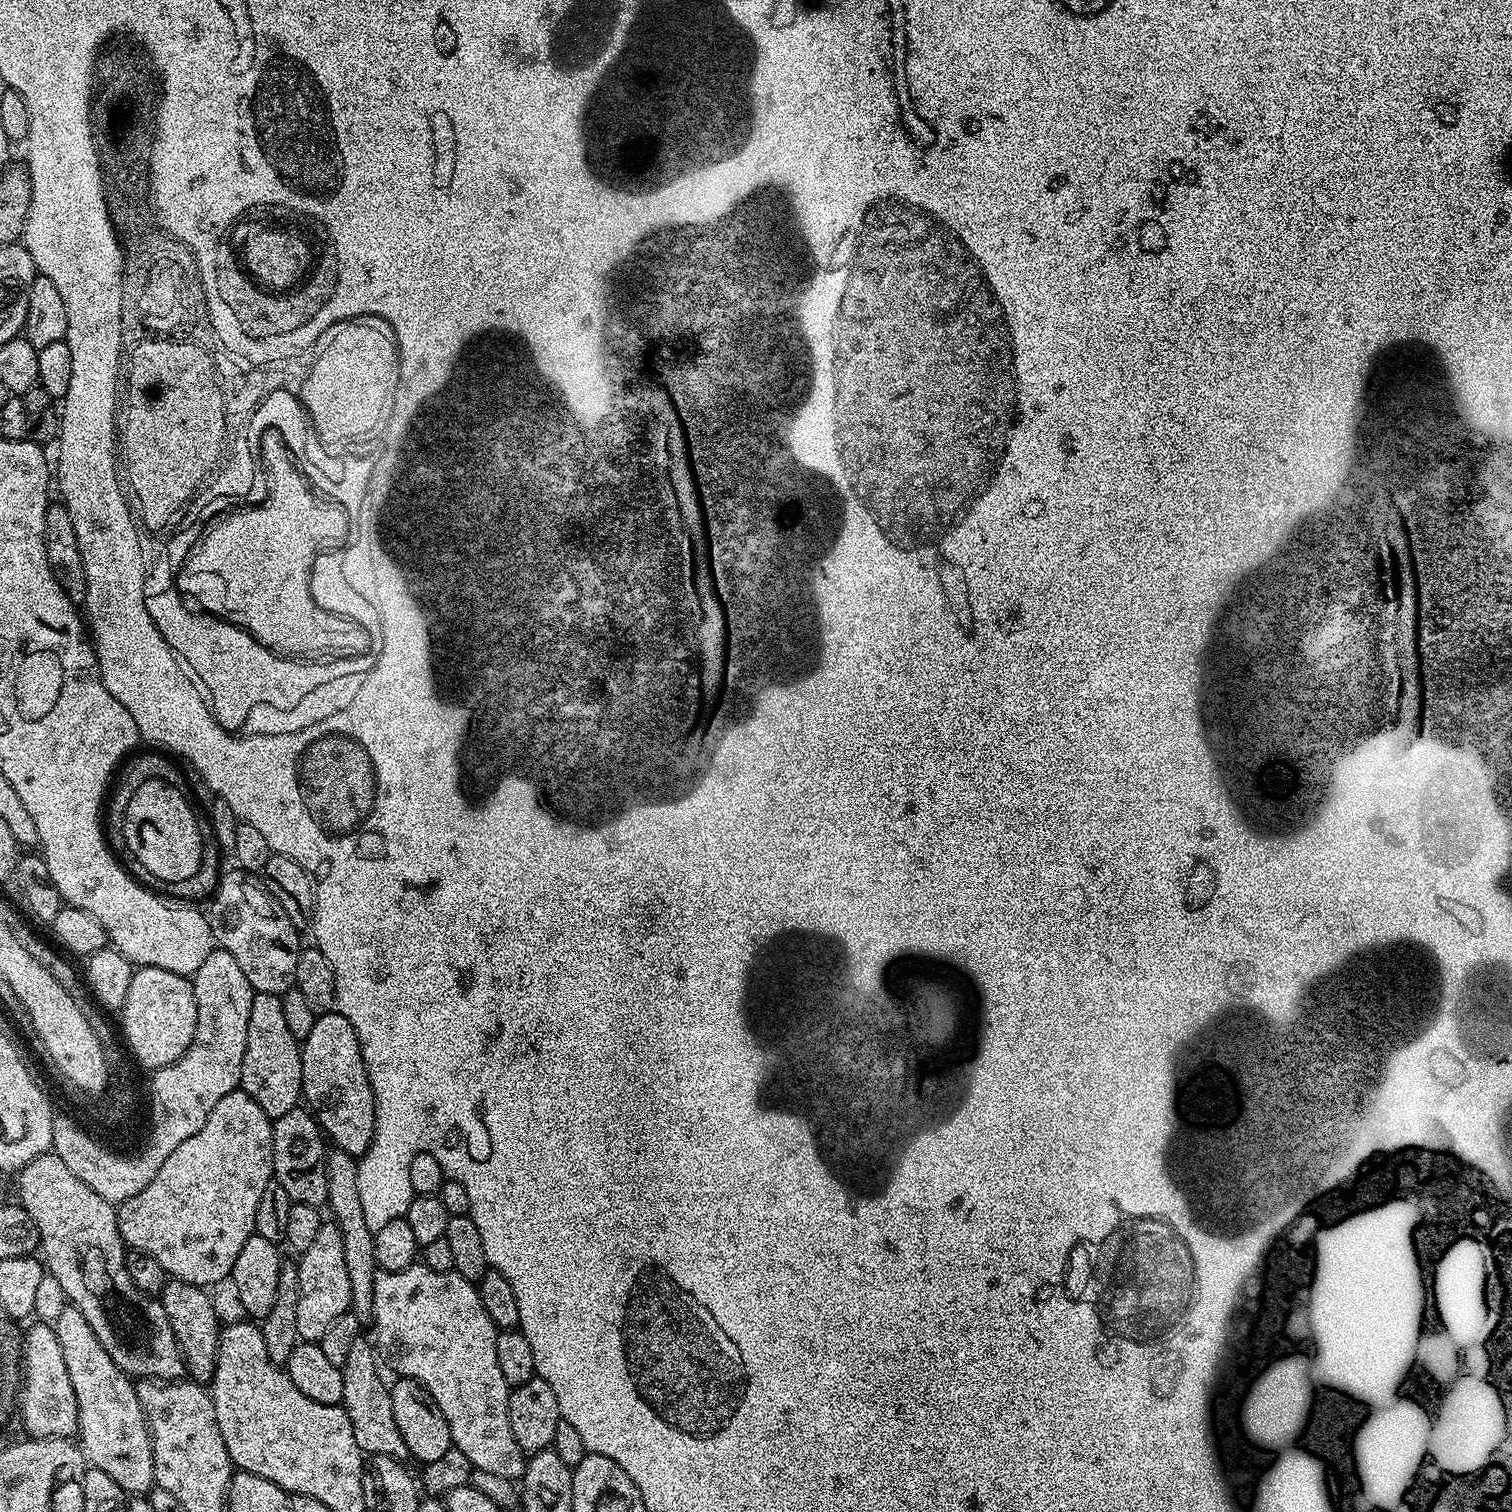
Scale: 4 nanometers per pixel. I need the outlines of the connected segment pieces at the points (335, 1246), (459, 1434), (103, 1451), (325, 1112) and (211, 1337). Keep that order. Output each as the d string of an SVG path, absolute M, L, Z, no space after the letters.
M334 1222L321 1223L314 1242L299 1257L297 1334L304 1342L318 1342L323 1332L352 1306L350 1274L346 1271L346 1254L342 1254L342 1234Z
M423 1262L412 1264L406 1270L397 1272L377 1271L374 1278L374 1306L370 1327L376 1331L374 1344L400 1378L417 1380L438 1402L446 1426L450 1426L452 1446L457 1448L472 1463L477 1473L499 1478L503 1472L516 1472L523 1477L526 1454L514 1442L514 1430L510 1430L508 1413L508 1393L506 1378L498 1366L498 1346L496 1345L496 1323L486 1314L477 1285L455 1270L439 1272L427 1268Z
M66 1306L54 1322L58 1346L62 1346L62 1359L66 1362L66 1374L70 1376L70 1386L74 1388L74 1398L78 1406L78 1443L91 1467L103 1470L122 1486L125 1494L148 1494L154 1488L154 1454L148 1424L144 1421L144 1411L138 1402L136 1384L116 1365L114 1358L106 1354L98 1334L90 1330L90 1322L82 1315L82 1310Z
M338 1011L317 1015L316 1020L302 1036L300 1057L302 1058L302 1100L314 1113L316 1123L320 1125L325 1137L332 1140L339 1151L357 1158L363 1156L372 1144L376 1133L376 1099L368 1081L368 1071L362 1058L362 1050L358 1042L358 1034L354 1034L354 1026L346 1022L346 1018Z
M172 1278L165 1283L164 1291L159 1293L158 1299L160 1305L166 1310L166 1318L170 1318L174 1338L178 1342L180 1352L184 1355L187 1375L195 1383L207 1385L216 1369L222 1321L216 1316L203 1287Z

